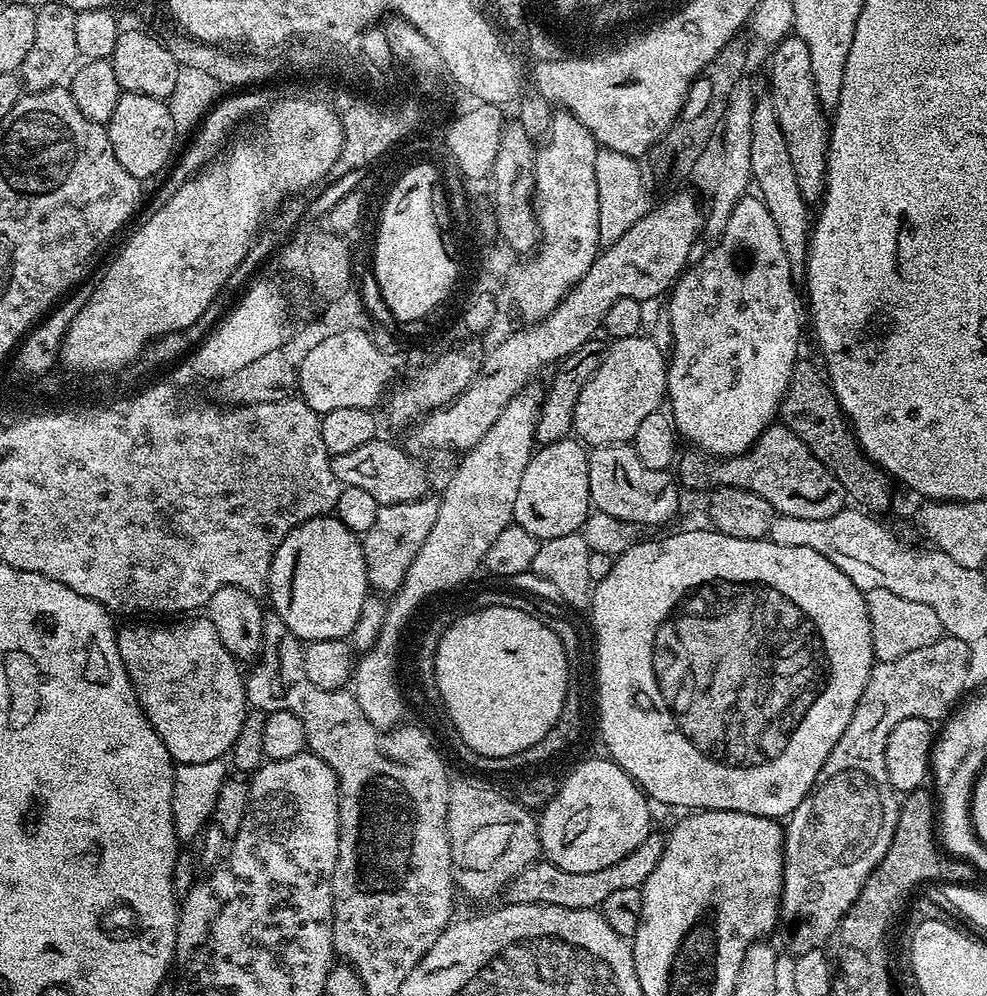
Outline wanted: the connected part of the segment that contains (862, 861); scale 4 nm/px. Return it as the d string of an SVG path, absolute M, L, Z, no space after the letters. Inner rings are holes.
M944 634L939 640L930 642L930 646L922 646L922 650L910 650L910 654L902 654L902 658L873 663L866 690L862 690L862 698L858 698L858 706L854 706L854 714L846 730L842 730L842 738L838 738L830 750L806 798L802 798L800 805L786 820L783 899L796 900L797 904L796 933L792 936L791 955L797 957L820 948L831 936L833 939L837 935L840 919L846 910L850 910L866 878L886 854L894 838L901 802L886 770L886 742L890 738L890 730L894 730L894 726L906 718L947 717L961 703L960 688L964 685L965 661L968 657L966 645L962 638Z

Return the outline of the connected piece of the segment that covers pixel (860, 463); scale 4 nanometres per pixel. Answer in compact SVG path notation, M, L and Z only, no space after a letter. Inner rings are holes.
M804 363L796 365L788 393L780 404L779 419L793 434L802 438L802 442L806 442L808 449L835 474L838 482L842 482L845 493L851 499L853 496L857 500L853 500L857 505L881 514L880 512L886 511L892 504L893 481L889 473L864 455L860 441L857 440L848 417L836 401L832 385L826 379L825 373L819 367L816 369L814 365Z

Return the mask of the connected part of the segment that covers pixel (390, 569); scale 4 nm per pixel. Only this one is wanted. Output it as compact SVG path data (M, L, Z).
M432 494L424 495L420 500L380 507L374 526L362 534L368 583L377 593L394 594L402 586L406 570L410 570L410 562L414 562L418 550L422 550L426 534L430 534L438 519L439 509L440 501Z

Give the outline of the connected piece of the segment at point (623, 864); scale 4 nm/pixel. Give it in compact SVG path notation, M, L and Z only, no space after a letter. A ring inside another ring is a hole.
M652 830L649 831L645 840L638 842L638 846L630 850L630 854L626 854L626 858L618 858L618 862L610 866L602 866L602 870L571 872L562 870L549 860L537 858L521 869L513 880L508 881L507 899L513 904L545 904L546 906L562 906L570 910L599 909L600 904L606 902L606 897L615 894L618 890L643 889L646 878L650 878L654 866L658 864L658 858L662 858L663 849L664 836Z

